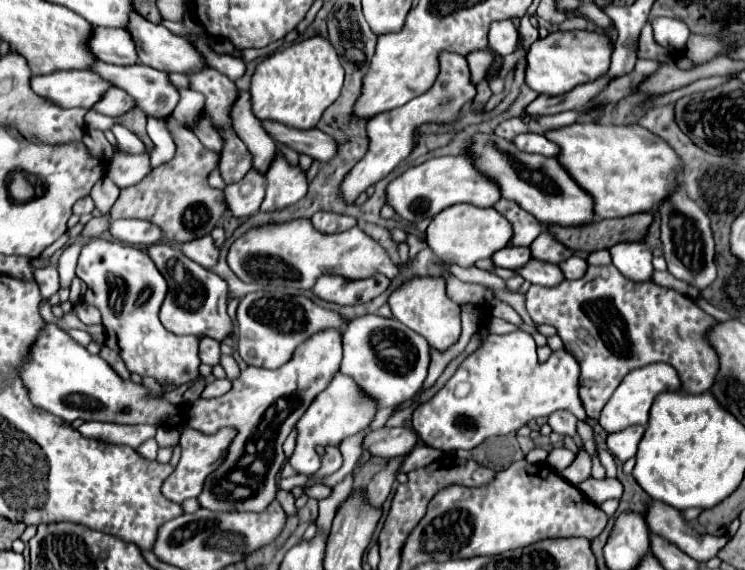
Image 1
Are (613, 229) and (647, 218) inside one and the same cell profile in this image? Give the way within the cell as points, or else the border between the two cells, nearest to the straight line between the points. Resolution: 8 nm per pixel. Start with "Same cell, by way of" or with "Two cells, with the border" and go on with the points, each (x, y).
Same cell, by way of (630, 225)

